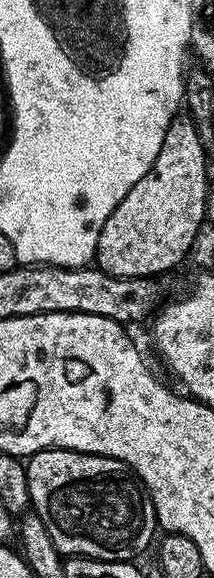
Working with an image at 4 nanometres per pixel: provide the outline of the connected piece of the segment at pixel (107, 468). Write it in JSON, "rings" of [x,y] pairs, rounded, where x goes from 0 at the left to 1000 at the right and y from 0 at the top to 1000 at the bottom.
{"rings":[[[206,777],[131,792],[117,813],[126,815],[126,843],[136,844],[136,870],[150,886],[173,888],[182,898],[201,898],[220,920],[238,926],[238,939],[257,939],[266,952],[308,965],[421,964],[449,971],[621,971],[696,941],[696,948],[720,941],[715,920],[738,920],[743,910],[715,867],[682,853],[659,830],[551,791],[472,791],[458,784],[374,784],[346,777]]]}

